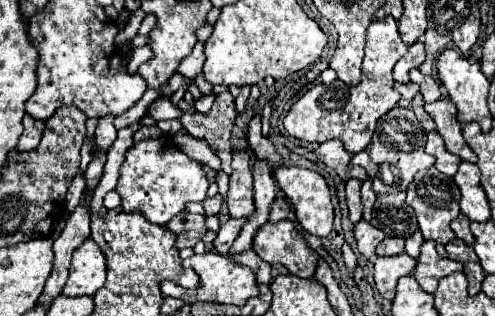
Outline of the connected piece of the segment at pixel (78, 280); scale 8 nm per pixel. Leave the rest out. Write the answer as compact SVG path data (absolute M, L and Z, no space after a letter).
M91 239L73 251L73 261L69 267L69 279L63 287L65 297L95 295L97 289L105 285L105 257L101 249Z

